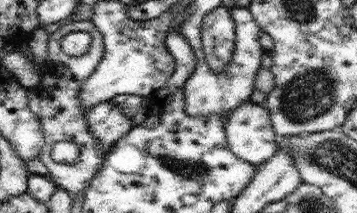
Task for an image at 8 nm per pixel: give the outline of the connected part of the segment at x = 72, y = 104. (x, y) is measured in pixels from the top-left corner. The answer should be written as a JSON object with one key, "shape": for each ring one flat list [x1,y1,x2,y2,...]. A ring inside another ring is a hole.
{"shape":[[76,21,60,26,48,39,48,59,42,63,40,71,40,81,37,86,37,94,40,98,40,119,43,127,44,147,40,152,40,160,48,169,50,181,57,188,67,191,72,197,78,194,84,194,89,187,91,180,97,175,97,172,104,161,104,150,100,146,100,140,92,134,90,124,88,124,87,114,82,112,80,106,80,87,84,81,92,75,96,66,100,63,104,53,103,35,96,28,94,22],[73,31,87,31,91,35,91,46,86,54,72,57,62,51,60,41,67,33],[57,141,72,141,78,145,80,155,76,163,59,163,51,157,52,147]]}

